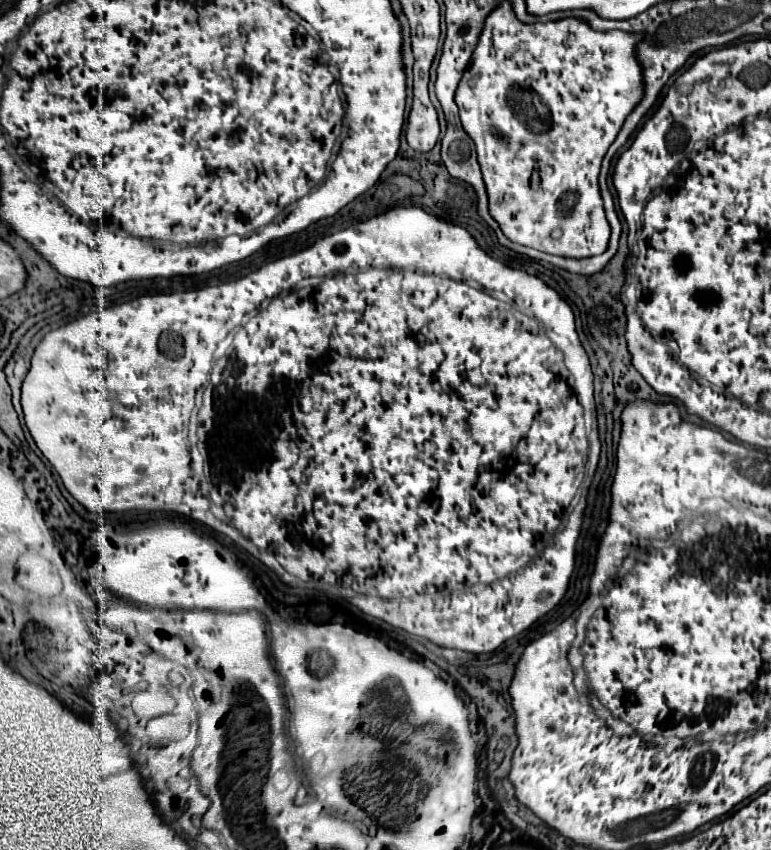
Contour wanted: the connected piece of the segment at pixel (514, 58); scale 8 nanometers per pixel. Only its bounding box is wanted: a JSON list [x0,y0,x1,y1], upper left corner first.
[456,3,642,257]

